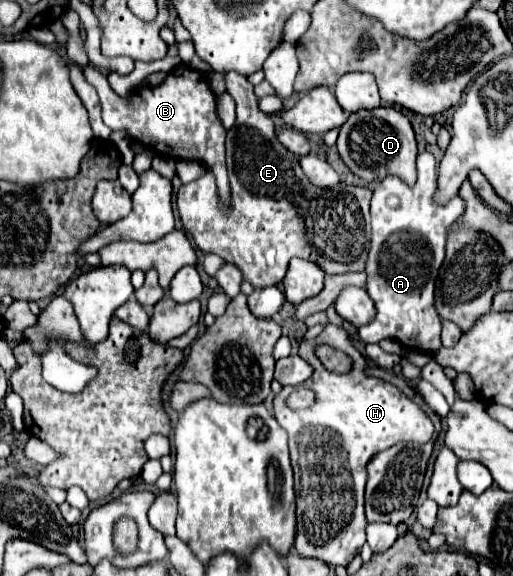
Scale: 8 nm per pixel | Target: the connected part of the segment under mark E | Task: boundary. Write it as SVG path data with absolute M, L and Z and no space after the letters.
M229 71L225 73L225 83L227 93L237 103L237 123L227 133L227 171L231 183L229 207L221 211L211 171L207 171L205 175L187 185L181 185L177 191L179 217L185 231L193 237L195 245L203 253L215 253L225 261L235 263L241 269L243 279L247 279L253 287L267 287L281 283L291 257L313 261L325 273L363 271L371 235L371 223L369 223L371 189L345 183L339 183L337 187L331 189L313 187L305 177L305 173L301 171L299 159L279 143L273 119L259 111L253 85L247 81L247 77Z

